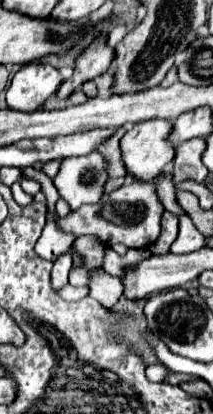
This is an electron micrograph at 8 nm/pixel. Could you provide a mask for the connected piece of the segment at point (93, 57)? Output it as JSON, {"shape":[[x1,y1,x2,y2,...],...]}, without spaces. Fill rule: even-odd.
{"shape":[[98,37,76,61,74,75,64,81,58,89,58,99,68,99,74,91,82,87,82,83,96,79,98,75,104,75,114,59,114,51,108,47,106,37]]}

